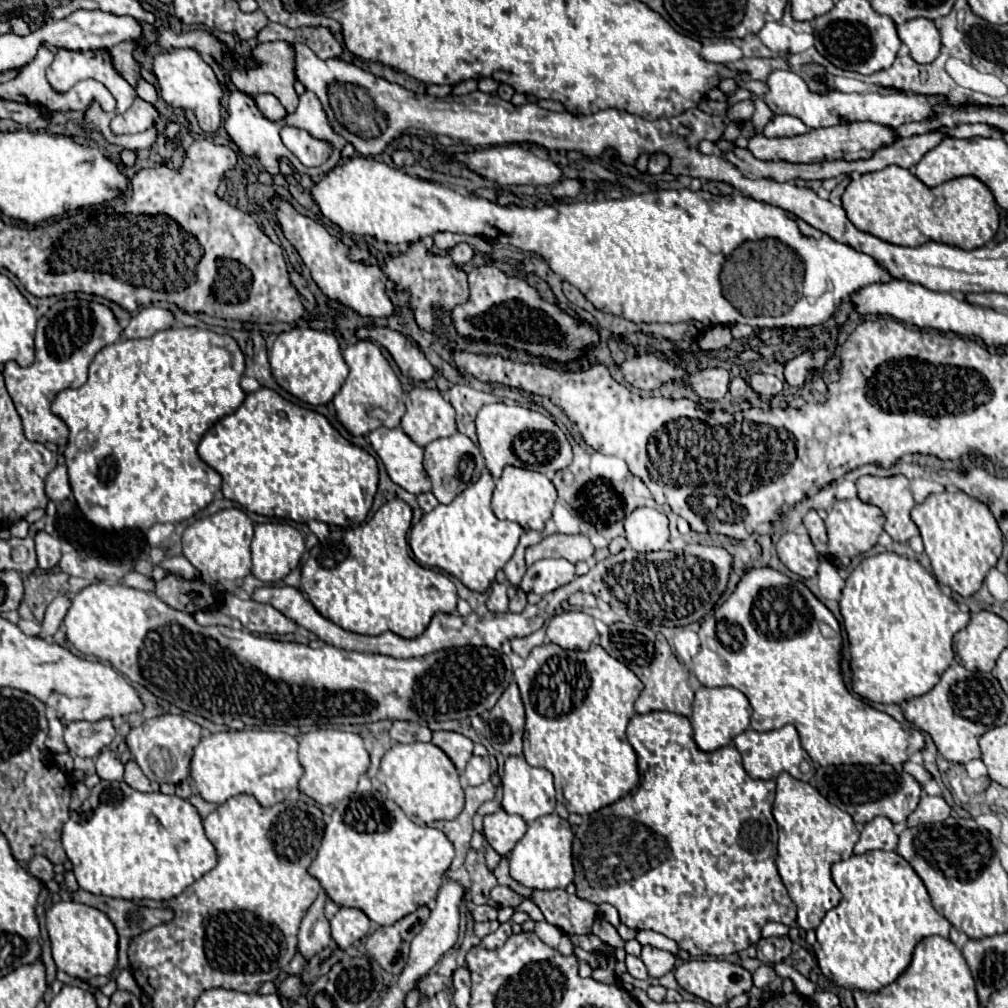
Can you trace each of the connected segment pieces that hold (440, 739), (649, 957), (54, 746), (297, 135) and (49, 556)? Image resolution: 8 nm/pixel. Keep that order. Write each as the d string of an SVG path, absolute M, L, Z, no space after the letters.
M434 731L432 743L438 745L452 759L452 763L460 773L464 771L468 759L472 757L472 745L474 745L468 737L454 731Z
M644 945L642 947L642 961L644 965L648 967L648 975L658 979L662 975L666 975L672 967L674 967L674 955L668 953L668 951L662 951L662 949L656 949L656 947L650 947L650 945Z
M52 717L50 719L50 731L46 737L46 747L52 753L68 753L68 747L64 745L64 739L62 739L62 733L64 733L64 725L60 723L60 719Z
M285 126L280 131L280 137L284 145L306 165L306 167L318 167L324 161L328 161L332 153L332 145L328 141L312 137L308 131L298 127Z
M38 531L34 535L34 543L36 543L36 557L38 557L38 567L40 569L52 569L54 565L58 565L58 561L62 556L61 538L57 532L52 534L46 531Z

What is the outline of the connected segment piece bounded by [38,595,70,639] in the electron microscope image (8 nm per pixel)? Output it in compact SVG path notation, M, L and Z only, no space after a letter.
M58 595L58 597L48 605L48 609L46 609L46 615L44 615L44 619L42 619L42 629L40 629L38 637L50 639L50 637L60 629L62 619L64 619L68 607L70 607L70 599L68 599L66 595Z

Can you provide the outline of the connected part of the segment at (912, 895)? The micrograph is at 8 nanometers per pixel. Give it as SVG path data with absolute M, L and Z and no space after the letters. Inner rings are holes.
M868 851L864 855L852 855L846 861L840 861L832 865L832 877L836 879L836 887L842 893L842 901L838 907L830 909L822 923L816 929L816 945L814 955L818 961L820 971L826 977L832 977L836 987L844 989L860 989L868 993L880 991L884 985L890 985L898 979L898 975L910 965L912 951L918 941L930 935L948 937L950 923L946 917L942 917L930 903L930 895L922 883L922 879L916 875L916 871L910 867L906 859L902 859L894 851Z

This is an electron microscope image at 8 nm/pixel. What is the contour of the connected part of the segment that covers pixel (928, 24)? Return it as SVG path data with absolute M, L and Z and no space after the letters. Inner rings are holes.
M924 17L898 25L898 35L918 63L932 63L940 53L940 33L936 25Z

